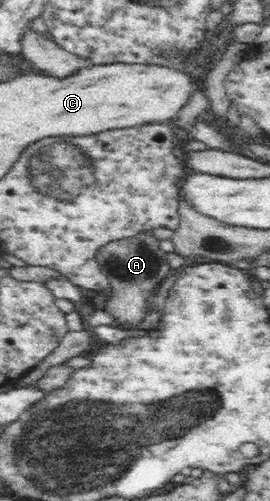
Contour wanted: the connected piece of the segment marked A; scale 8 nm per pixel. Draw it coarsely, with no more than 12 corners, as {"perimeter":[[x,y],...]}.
{"perimeter":[[150,229],[93,257],[111,294],[112,323],[139,323],[170,271]]}

